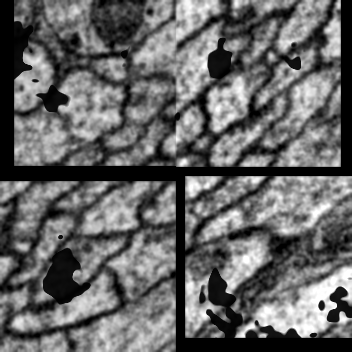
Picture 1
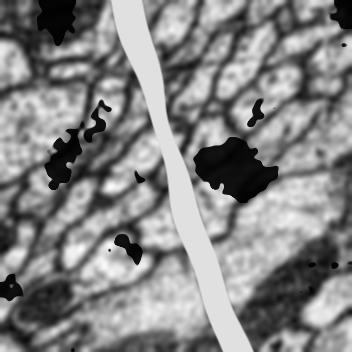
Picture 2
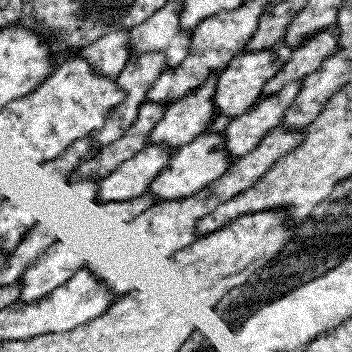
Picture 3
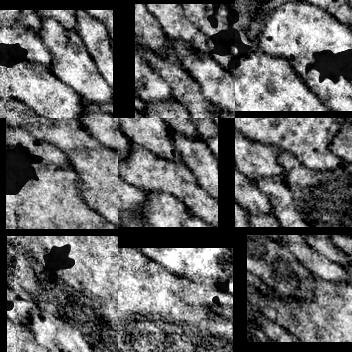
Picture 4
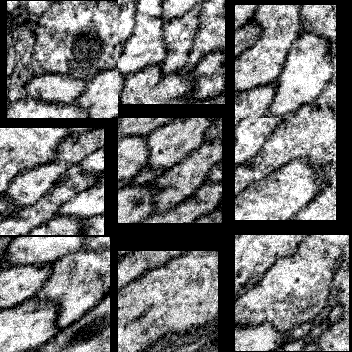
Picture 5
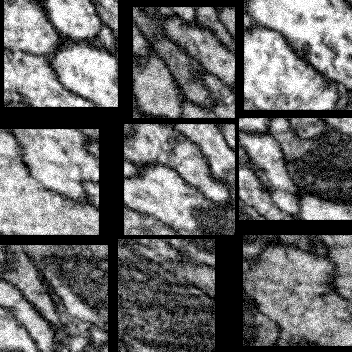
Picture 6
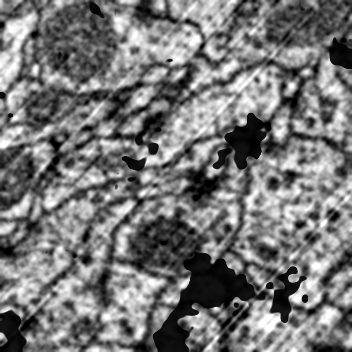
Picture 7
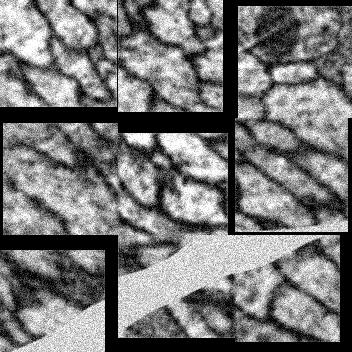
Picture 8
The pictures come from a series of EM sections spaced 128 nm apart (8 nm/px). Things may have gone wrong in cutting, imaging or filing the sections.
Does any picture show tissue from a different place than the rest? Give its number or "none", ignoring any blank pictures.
7

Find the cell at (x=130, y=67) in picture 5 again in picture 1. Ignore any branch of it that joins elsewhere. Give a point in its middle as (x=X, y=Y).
(x=191, y=6)

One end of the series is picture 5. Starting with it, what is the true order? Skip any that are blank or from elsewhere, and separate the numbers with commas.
5, 8, 1, 3, 2, 4, 6

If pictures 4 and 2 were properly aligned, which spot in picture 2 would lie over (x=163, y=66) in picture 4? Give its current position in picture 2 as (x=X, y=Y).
(x=191, y=62)

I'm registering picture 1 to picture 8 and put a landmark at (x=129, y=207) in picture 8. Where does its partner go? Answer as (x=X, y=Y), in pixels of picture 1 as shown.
(x=241, y=185)

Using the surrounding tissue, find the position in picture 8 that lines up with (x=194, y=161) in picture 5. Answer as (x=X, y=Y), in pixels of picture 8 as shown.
(x=136, y=164)

